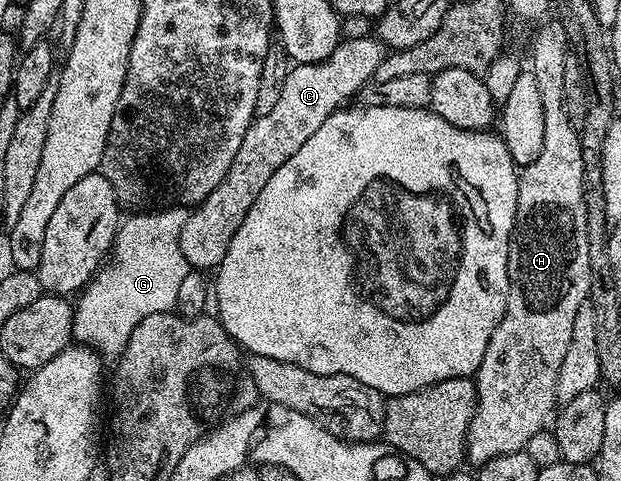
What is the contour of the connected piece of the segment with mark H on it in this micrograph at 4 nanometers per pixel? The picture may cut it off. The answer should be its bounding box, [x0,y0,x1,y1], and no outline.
[465,20,591,464]

